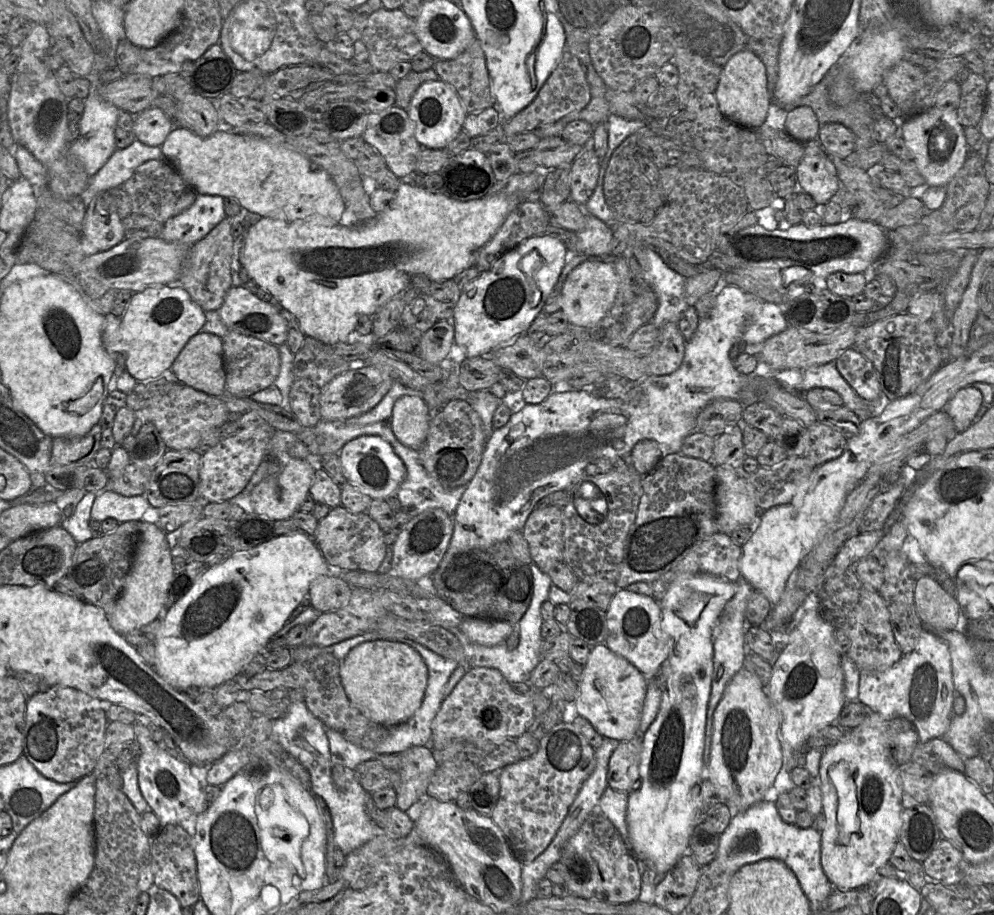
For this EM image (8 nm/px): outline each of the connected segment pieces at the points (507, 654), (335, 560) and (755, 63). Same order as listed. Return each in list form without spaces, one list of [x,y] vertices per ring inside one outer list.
[[[533,562],[530,564],[530,570],[533,577],[533,596],[526,613],[518,622],[520,637],[519,643],[515,649],[508,649],[505,642],[495,646],[485,646],[474,643],[463,634],[459,627],[451,629],[451,632],[458,637],[464,648],[466,664],[469,668],[493,668],[498,670],[509,683],[515,683],[527,682],[530,678],[531,672],[540,663],[541,646],[543,645],[543,639],[541,637],[541,626],[543,623],[541,606],[548,600],[552,581],[550,577],[541,572]]]
[[[341,505],[332,508],[329,514],[319,521],[314,541],[331,567],[367,572],[378,571],[388,548],[382,529],[368,513],[353,514]]]
[[[749,50],[733,55],[722,69],[715,96],[721,113],[729,121],[749,129],[762,127],[769,114],[771,95],[767,87],[766,69],[761,59]]]

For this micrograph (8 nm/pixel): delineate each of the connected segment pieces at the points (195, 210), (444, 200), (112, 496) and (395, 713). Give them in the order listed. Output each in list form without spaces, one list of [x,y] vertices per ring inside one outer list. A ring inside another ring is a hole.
[[[198,194],[188,209],[164,224],[160,236],[168,242],[192,246],[205,238],[225,217],[223,197]]]
[[[402,180],[395,192],[395,200],[391,208],[377,214],[373,219],[364,223],[352,224],[353,218],[346,209],[342,214],[340,222],[335,225],[310,223],[305,221],[305,219],[286,221],[280,218],[263,217],[249,227],[247,231],[245,244],[240,253],[240,264],[248,273],[250,279],[253,279],[258,286],[269,292],[280,303],[282,310],[296,319],[300,330],[305,336],[313,337],[327,345],[342,343],[347,341],[349,335],[355,330],[361,318],[372,318],[372,316],[391,298],[401,295],[402,292],[411,285],[413,277],[426,277],[431,282],[446,281],[453,279],[463,270],[473,267],[477,251],[492,238],[507,215],[512,212],[521,201],[522,198],[517,195],[495,193],[480,199],[462,202],[451,199],[439,192],[429,192],[416,182]]]
[[[111,489],[97,493],[91,509],[91,519],[99,522],[113,518],[119,523],[142,521],[150,516],[151,506],[143,496],[123,496]]]
[[[372,640],[354,647],[341,661],[340,678],[350,702],[369,720],[396,727],[408,721],[421,706],[428,669],[412,647],[391,640]]]

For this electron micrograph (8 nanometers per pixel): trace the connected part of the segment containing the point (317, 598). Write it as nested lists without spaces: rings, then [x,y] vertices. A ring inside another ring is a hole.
[[[319,576],[309,587],[307,602],[320,614],[345,607],[352,588],[340,577]]]

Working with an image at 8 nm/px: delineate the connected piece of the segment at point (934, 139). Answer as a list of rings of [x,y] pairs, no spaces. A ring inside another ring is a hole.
[[[933,106],[899,123],[900,135],[927,187],[946,186],[969,156],[964,127],[958,121],[956,109],[941,109]]]

